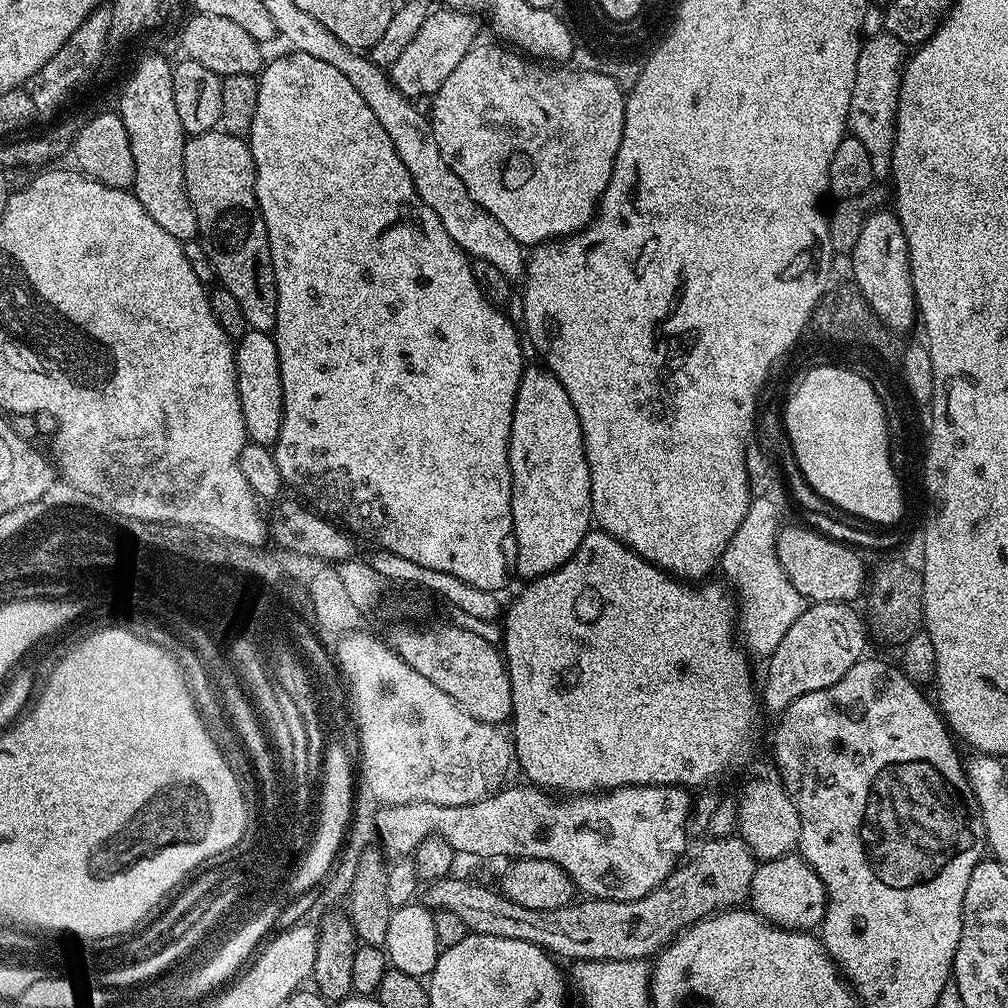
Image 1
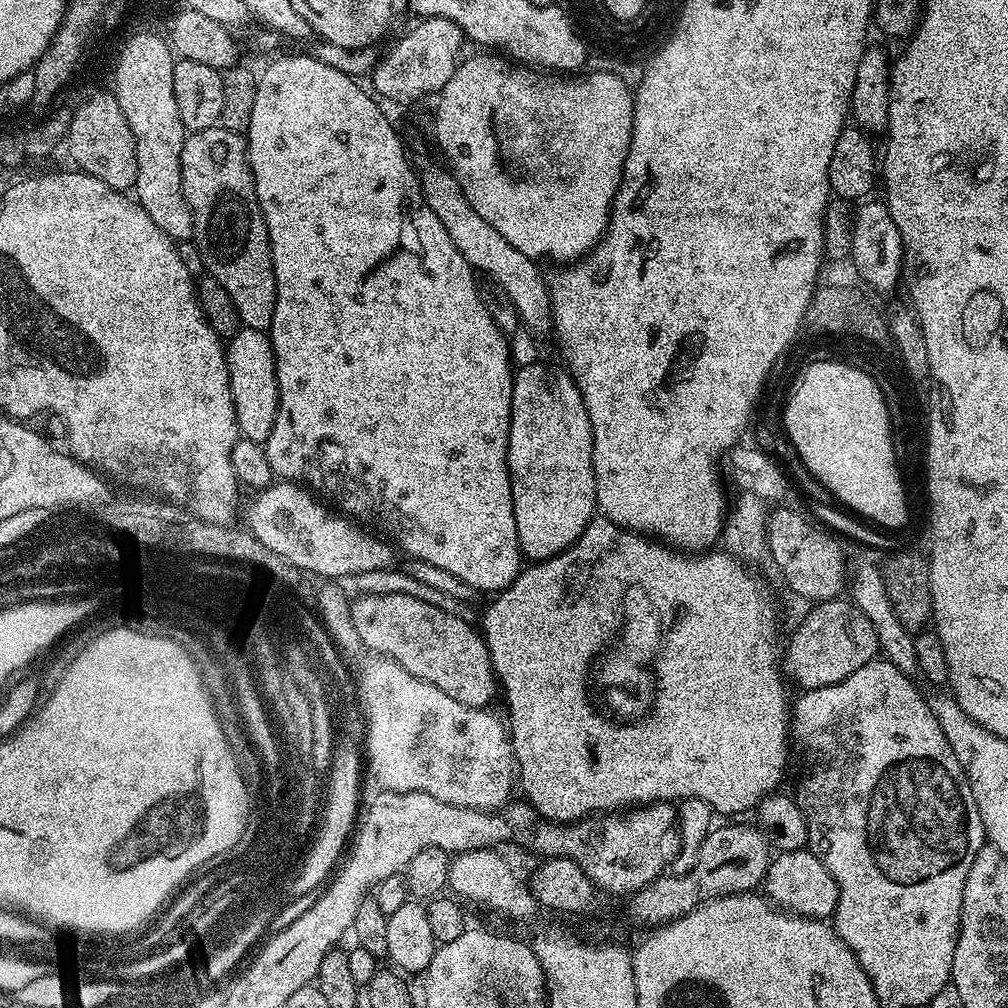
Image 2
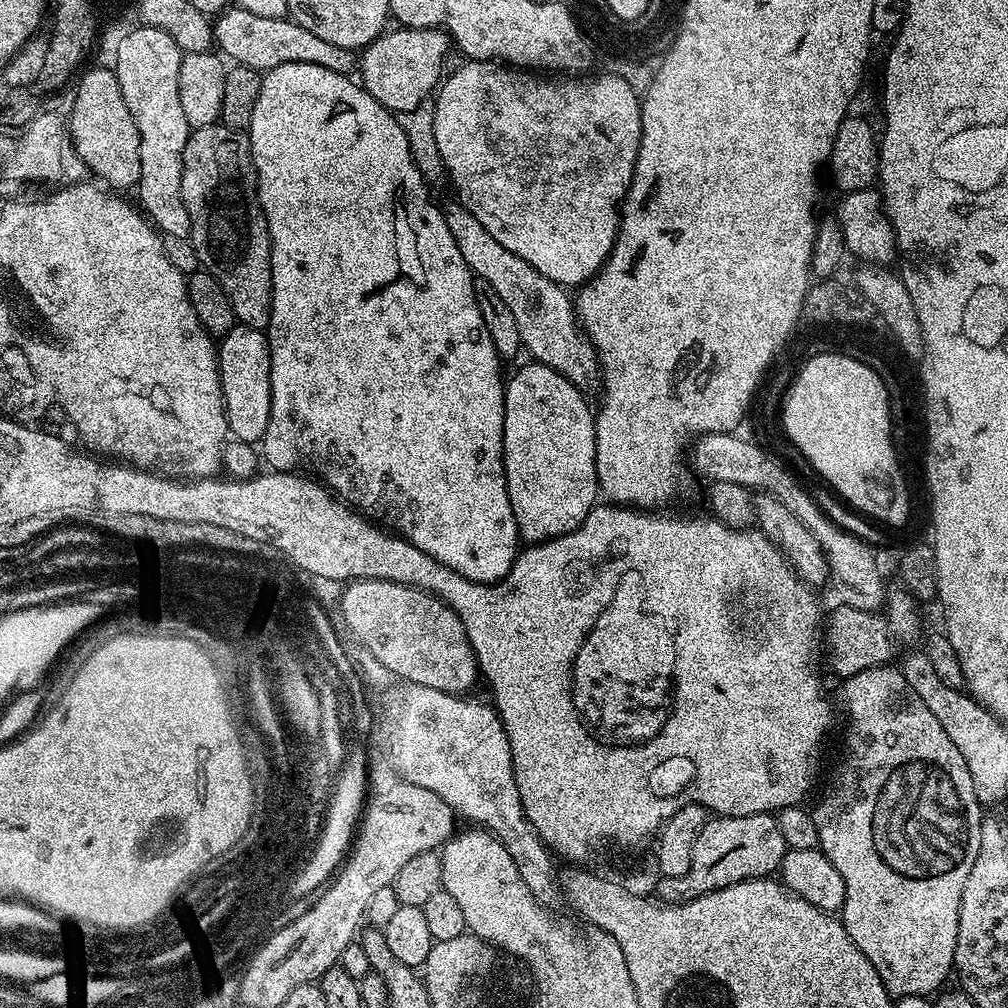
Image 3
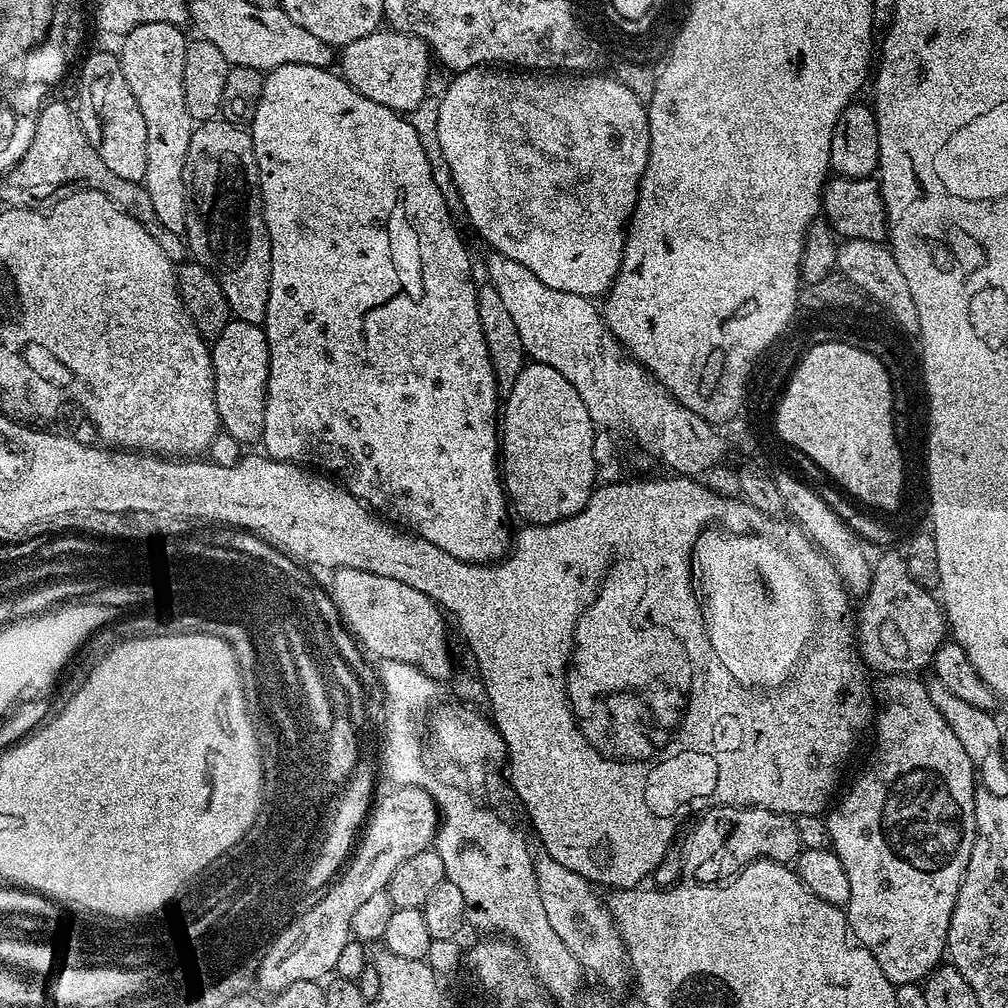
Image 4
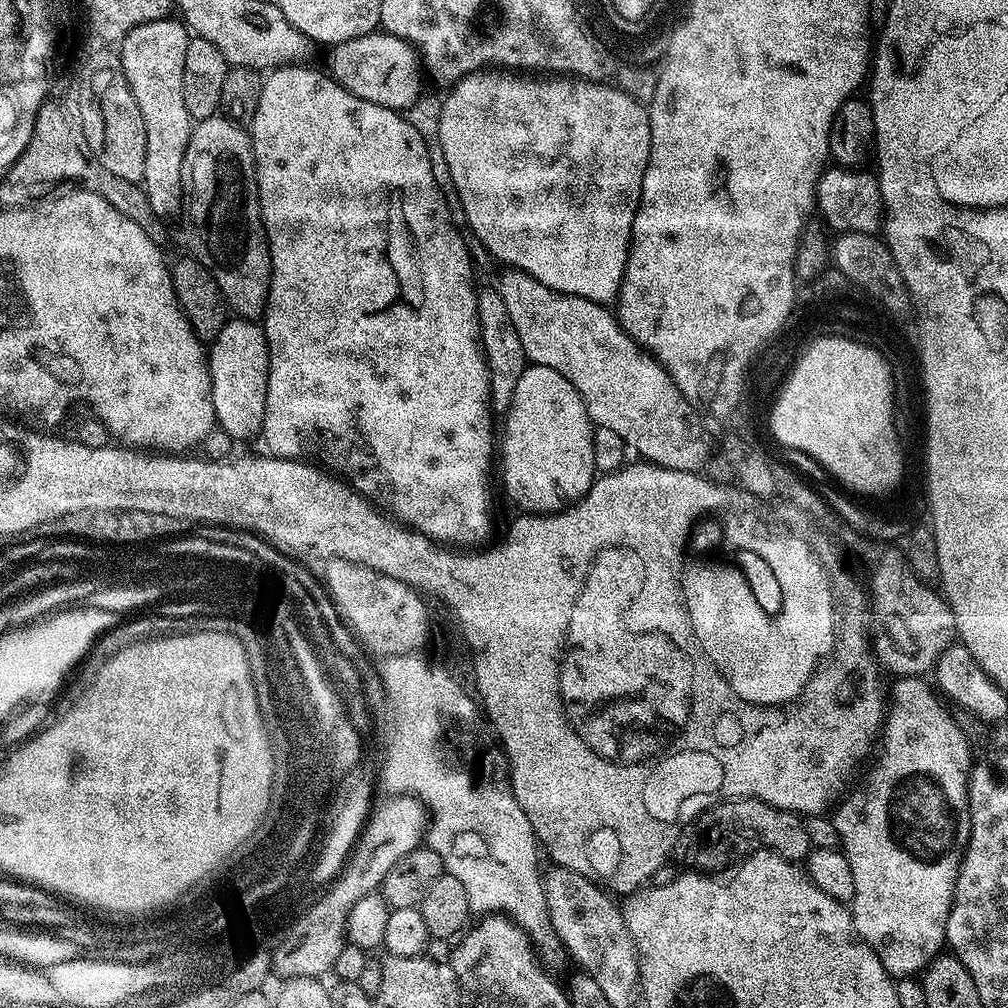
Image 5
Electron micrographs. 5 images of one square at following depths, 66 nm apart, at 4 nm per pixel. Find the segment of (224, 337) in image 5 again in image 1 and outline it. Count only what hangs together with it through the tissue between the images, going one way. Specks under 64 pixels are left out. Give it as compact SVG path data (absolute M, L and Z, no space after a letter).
M248 331L241 340L235 341L236 381L238 398L242 402L242 418L248 431L248 440L258 446L271 449L278 442L284 417L282 374L276 341L267 332Z

